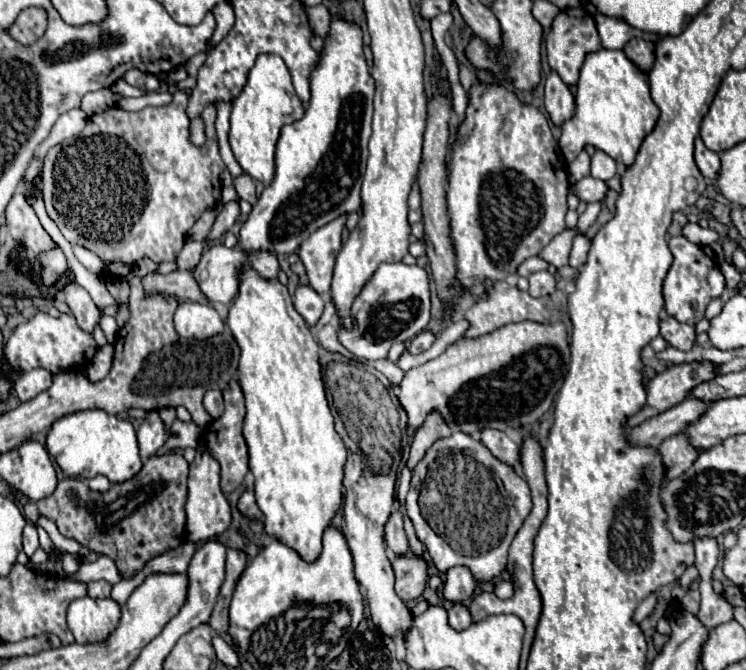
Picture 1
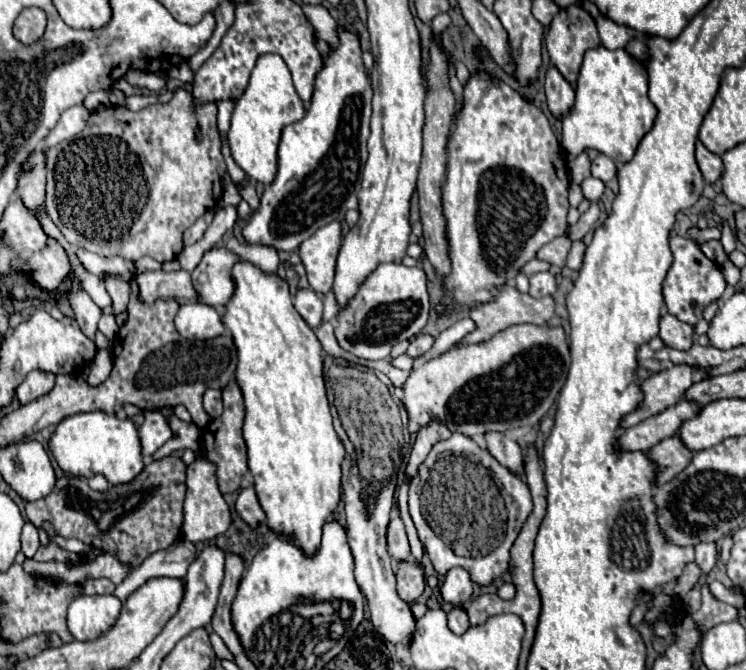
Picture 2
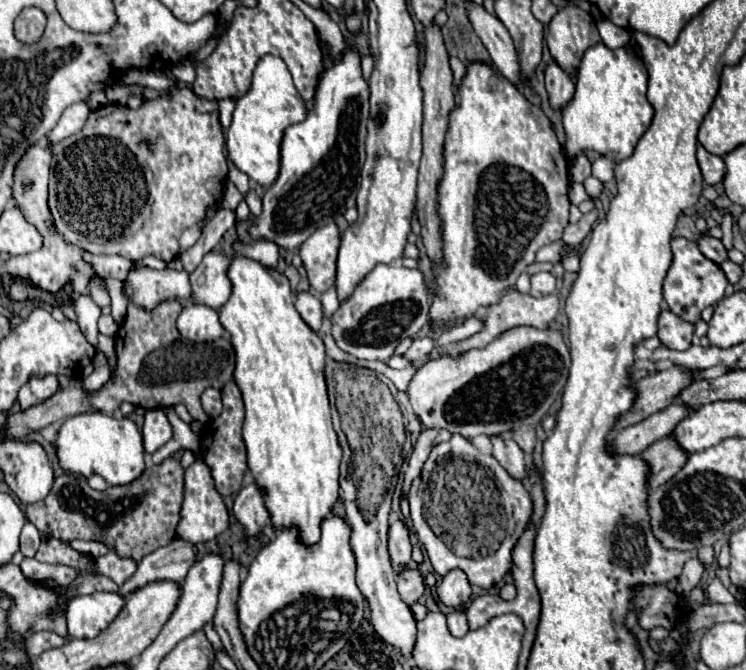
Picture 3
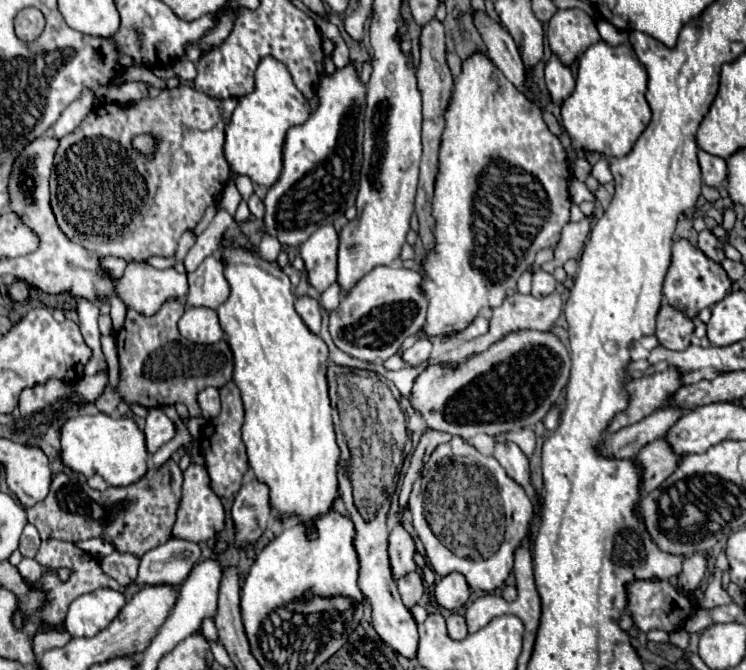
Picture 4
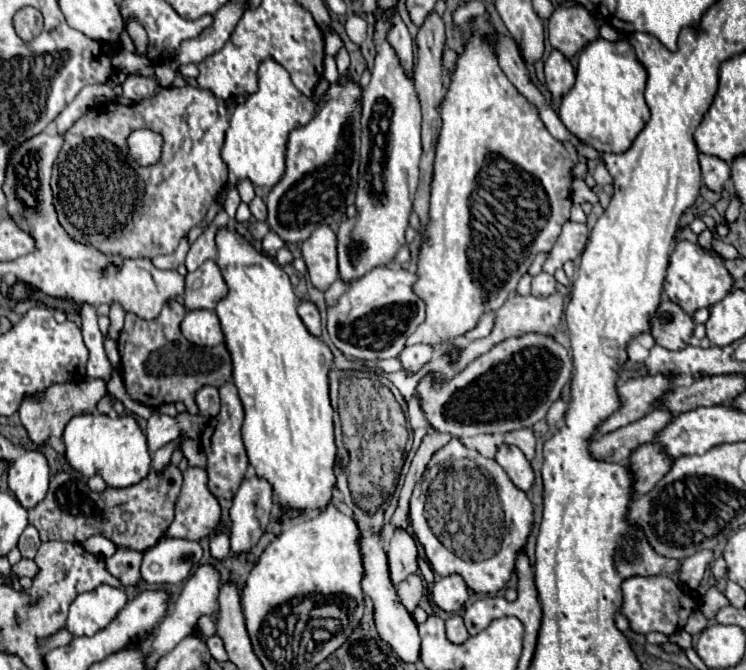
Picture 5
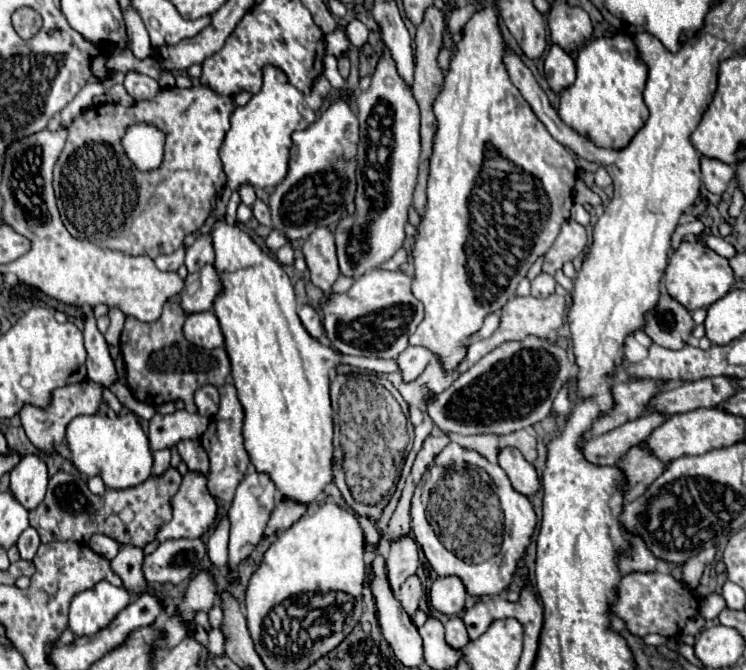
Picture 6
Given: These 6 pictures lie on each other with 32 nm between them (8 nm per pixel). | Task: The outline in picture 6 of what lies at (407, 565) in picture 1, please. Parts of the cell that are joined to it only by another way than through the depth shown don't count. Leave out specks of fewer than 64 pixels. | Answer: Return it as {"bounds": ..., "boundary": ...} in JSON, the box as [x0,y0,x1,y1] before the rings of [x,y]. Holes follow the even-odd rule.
{"bounds":[396,576,422,616],"boundary":[[[410,576],[402,586],[400,592],[396,594],[396,598],[402,602],[404,610],[414,616],[414,612],[418,610],[418,602],[422,598],[422,582],[418,576]]]}

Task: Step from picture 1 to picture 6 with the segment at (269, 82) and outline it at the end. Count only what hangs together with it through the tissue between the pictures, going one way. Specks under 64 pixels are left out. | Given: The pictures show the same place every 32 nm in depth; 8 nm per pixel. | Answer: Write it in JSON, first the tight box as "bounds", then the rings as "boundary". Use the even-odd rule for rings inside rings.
{"bounds":[220,64,330,190],"boundary":[[[268,64],[262,76],[262,88],[254,94],[246,106],[238,106],[230,116],[230,130],[226,132],[224,144],[220,148],[220,158],[228,176],[228,188],[238,190],[240,184],[248,182],[258,188],[274,188],[280,184],[288,172],[288,152],[290,152],[290,134],[294,130],[304,130],[310,126],[324,98],[330,94],[330,82],[320,76],[312,86],[310,94],[302,94],[292,84],[280,68]]]}

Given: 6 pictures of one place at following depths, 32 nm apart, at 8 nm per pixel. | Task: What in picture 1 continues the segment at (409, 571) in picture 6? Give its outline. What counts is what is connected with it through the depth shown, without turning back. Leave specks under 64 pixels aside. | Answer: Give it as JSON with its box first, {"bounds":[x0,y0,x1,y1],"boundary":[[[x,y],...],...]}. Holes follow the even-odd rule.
{"bounds":[384,502,408,554],"boundary":[[[398,502],[394,506],[396,510],[388,516],[388,524],[384,526],[384,542],[386,542],[386,550],[390,554],[408,554],[408,540],[406,540],[406,532],[404,532],[404,522],[402,522],[402,512],[398,510]]]}

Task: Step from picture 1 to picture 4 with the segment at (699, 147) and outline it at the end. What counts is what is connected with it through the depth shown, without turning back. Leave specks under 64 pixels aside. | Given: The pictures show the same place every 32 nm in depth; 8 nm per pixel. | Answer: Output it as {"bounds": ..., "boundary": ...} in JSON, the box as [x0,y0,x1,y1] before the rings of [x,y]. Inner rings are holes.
{"bounds":[698,150,728,188],"boundary":[[[698,150],[698,162],[700,162],[700,168],[702,168],[702,180],[708,186],[718,188],[726,180],[726,176],[728,176],[726,160],[722,160],[718,156],[712,156],[704,150]]]}

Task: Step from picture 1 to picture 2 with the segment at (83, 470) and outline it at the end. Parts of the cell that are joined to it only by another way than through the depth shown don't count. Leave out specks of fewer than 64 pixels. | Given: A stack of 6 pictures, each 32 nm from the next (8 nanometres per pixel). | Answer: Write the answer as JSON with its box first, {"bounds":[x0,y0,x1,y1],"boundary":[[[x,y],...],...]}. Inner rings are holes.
{"bounds":[48,410,144,484],"boundary":[[[100,410],[80,412],[58,422],[56,430],[48,440],[48,446],[58,466],[72,476],[90,478],[102,474],[110,484],[124,484],[136,478],[144,468],[140,454],[140,438],[132,420],[120,420]]]}

